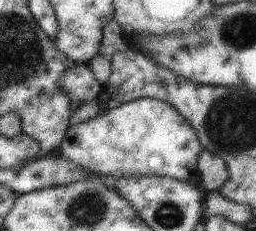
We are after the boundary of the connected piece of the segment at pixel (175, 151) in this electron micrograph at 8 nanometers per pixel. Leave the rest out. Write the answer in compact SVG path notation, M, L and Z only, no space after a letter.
M141 98L101 111L86 122L69 125L58 148L65 159L91 175L118 178L132 175L170 177L197 185L198 155L203 146L192 125L171 105L157 98Z

